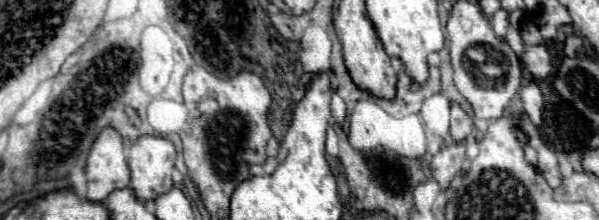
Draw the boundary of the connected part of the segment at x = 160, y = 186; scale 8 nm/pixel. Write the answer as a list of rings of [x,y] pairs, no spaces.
[[[142,135],[128,153],[128,165],[132,171],[130,187],[142,201],[152,201],[158,195],[172,189],[172,169],[176,161],[176,147],[166,137]]]

